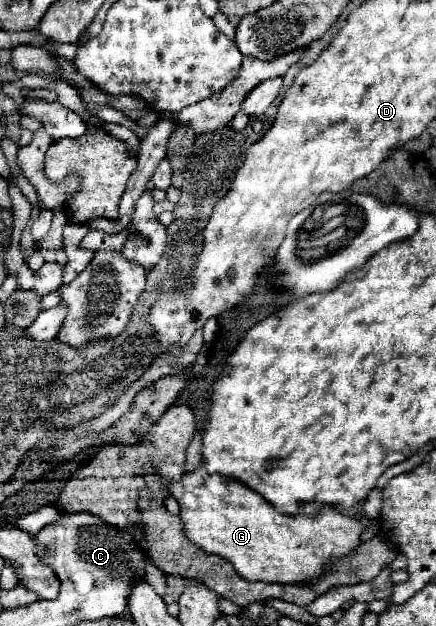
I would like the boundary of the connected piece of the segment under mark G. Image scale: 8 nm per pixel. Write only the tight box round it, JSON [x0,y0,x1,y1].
[169,461,361,583]

